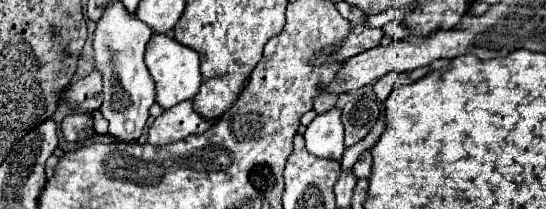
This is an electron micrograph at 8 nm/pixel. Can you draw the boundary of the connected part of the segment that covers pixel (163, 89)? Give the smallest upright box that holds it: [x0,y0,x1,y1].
[145,34,203,108]

